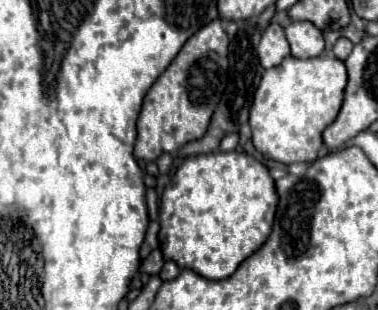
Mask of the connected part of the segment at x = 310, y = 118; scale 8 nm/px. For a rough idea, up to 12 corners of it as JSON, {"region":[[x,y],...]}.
{"region":[[286,56],[250,108],[254,148],[312,162],[342,106],[338,58]]}

